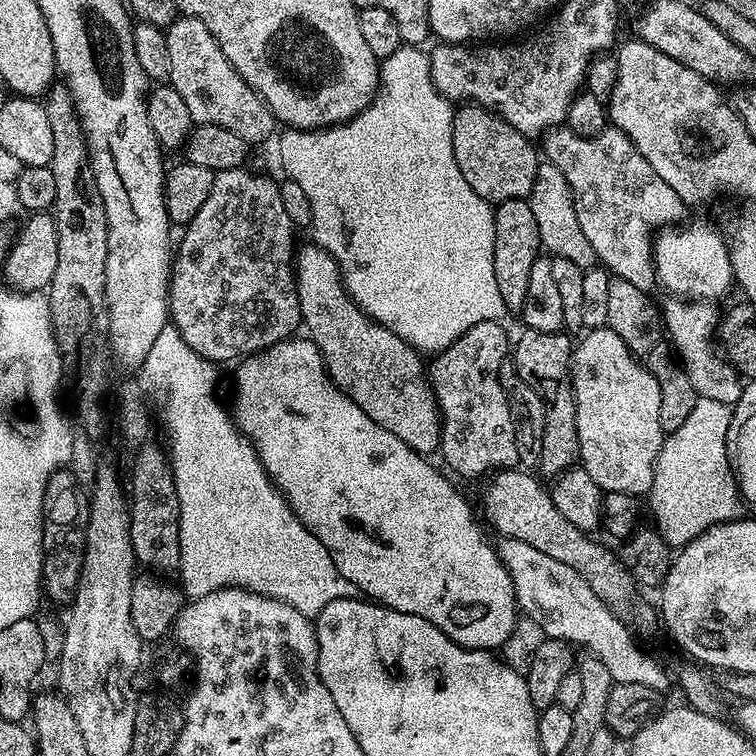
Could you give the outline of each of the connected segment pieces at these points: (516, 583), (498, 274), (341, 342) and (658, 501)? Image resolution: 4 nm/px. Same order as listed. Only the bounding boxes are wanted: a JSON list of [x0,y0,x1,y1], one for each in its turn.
[[499,538,667,693],[494,200,542,313],[294,242,440,454],[646,398,741,549]]

